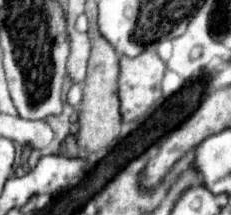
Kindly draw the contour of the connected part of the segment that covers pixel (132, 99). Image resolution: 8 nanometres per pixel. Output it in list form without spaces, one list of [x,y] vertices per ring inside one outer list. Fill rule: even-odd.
[[[145,50],[135,58],[121,58],[119,100],[125,122],[147,112],[161,96],[165,62],[153,50]]]

